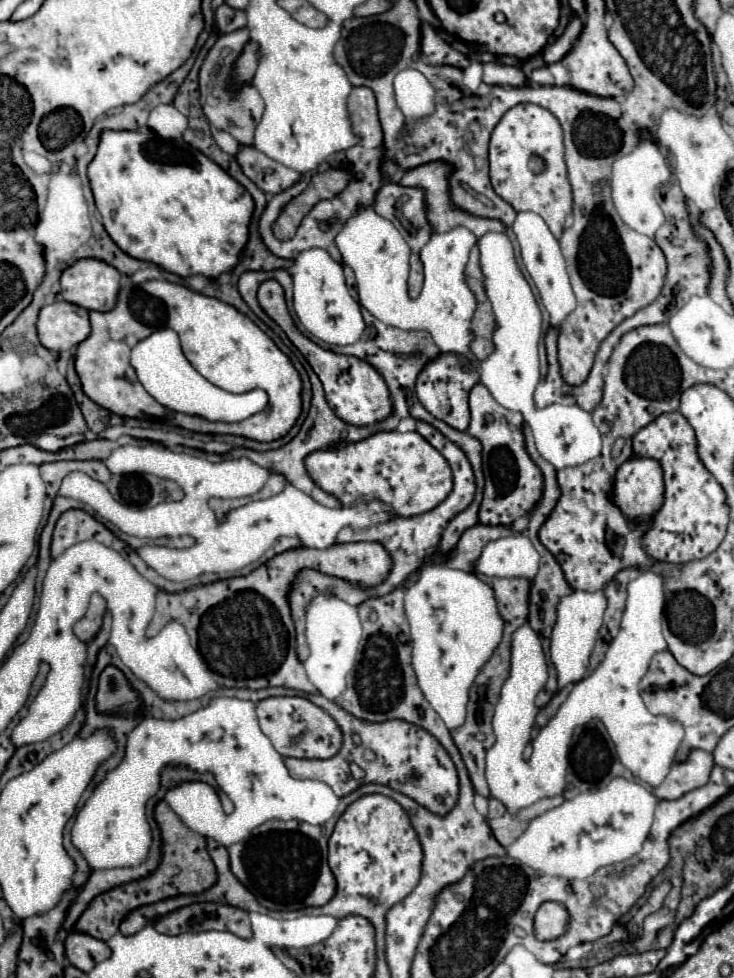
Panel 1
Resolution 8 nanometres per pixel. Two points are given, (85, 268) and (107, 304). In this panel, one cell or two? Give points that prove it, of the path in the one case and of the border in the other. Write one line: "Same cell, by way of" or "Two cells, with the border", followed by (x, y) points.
Same cell, by way of (100, 292), (109, 298)

